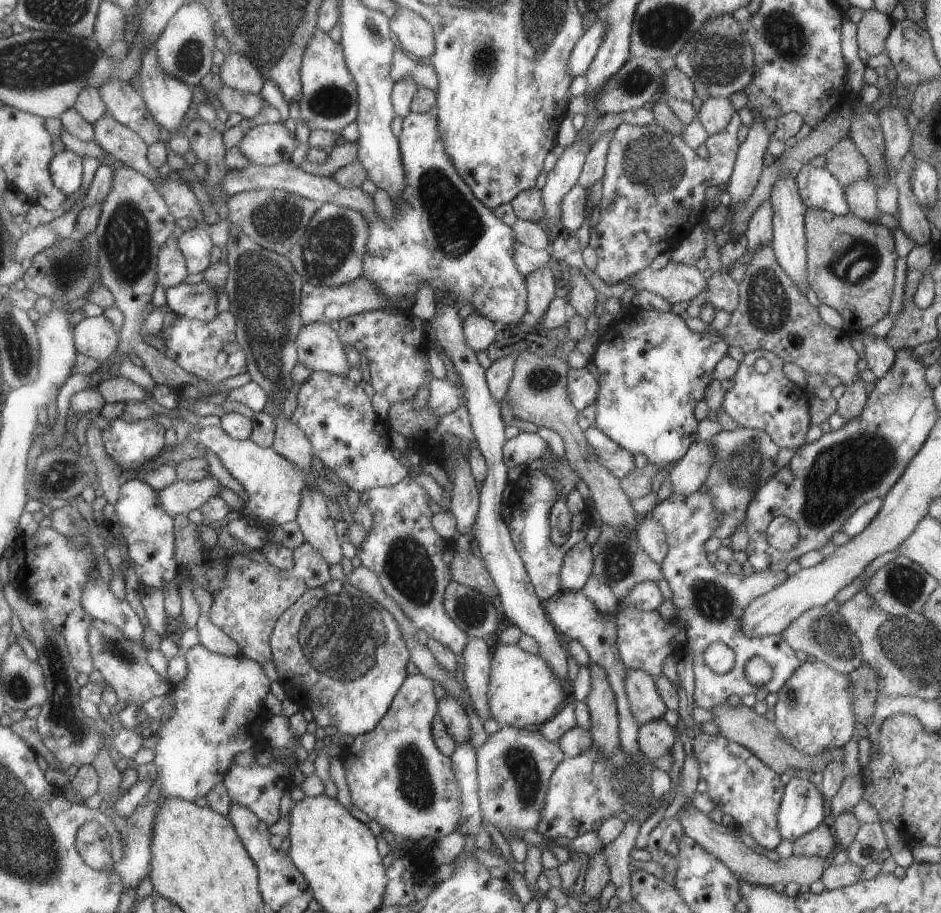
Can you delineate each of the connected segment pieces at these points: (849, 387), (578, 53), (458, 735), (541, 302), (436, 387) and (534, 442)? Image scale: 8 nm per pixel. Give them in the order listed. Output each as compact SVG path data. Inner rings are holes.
M858 359L856 364L856 379L844 386L843 394L836 400L836 410L840 416L847 419L855 418L866 401L865 388L860 374L866 368L866 360Z
M601 18L587 29L576 41L566 60L566 71L571 79L584 76L602 41L604 24Z
M446 694L442 700L436 702L436 714L441 718L456 747L469 742L469 736L471 736L469 718L457 699Z
M543 265L525 276L524 285L526 288L526 311L538 321L541 314L545 312L549 301L554 297L553 290L559 284L553 279L549 265Z
M445 378L431 379L428 384L426 409L433 419L453 412L461 403L464 404L464 387L455 388Z
M522 433L506 439L502 446L502 459L506 468L517 464L528 464L535 458L545 459L548 456L547 442L537 433Z

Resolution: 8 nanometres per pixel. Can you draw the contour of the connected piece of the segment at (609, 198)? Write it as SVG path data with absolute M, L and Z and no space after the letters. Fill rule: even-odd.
M735 112L722 131L709 135L704 141L707 149L704 159L685 144L679 135L671 134L657 124L631 125L622 122L614 128L605 157L602 195L598 203L599 220L587 242L597 256L594 273L605 284L611 286L643 270L658 254L683 240L693 225L702 220L703 193L709 186L727 182L731 176L740 143L737 138L740 126Z

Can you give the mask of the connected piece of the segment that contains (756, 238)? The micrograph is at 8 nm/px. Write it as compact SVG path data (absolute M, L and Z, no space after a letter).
M762 202L753 212L742 234L746 238L746 255L756 248L767 247L772 239L772 210L770 202Z

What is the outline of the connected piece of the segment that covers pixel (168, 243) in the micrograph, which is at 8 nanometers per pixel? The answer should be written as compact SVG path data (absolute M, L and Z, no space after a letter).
M172 235L159 247L156 258L156 278L164 290L183 282L188 274L176 238Z

